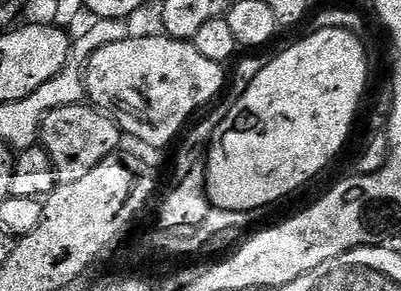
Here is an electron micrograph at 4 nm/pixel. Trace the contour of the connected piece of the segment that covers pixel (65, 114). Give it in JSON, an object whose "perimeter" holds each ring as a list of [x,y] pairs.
{"perimeter":[[[89,104],[56,108],[42,122],[40,145],[48,152],[59,183],[81,180],[92,168],[119,149],[124,135],[116,123]]]}

